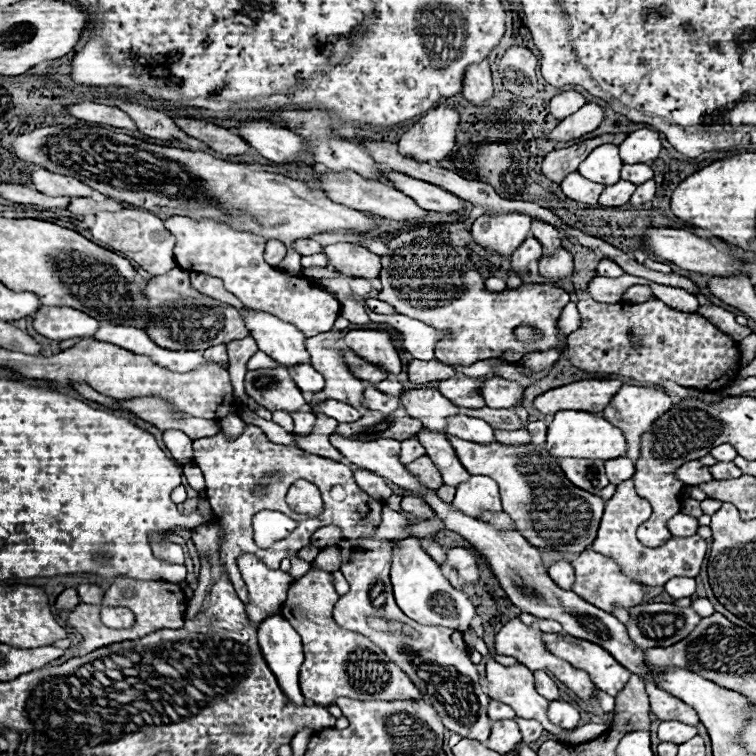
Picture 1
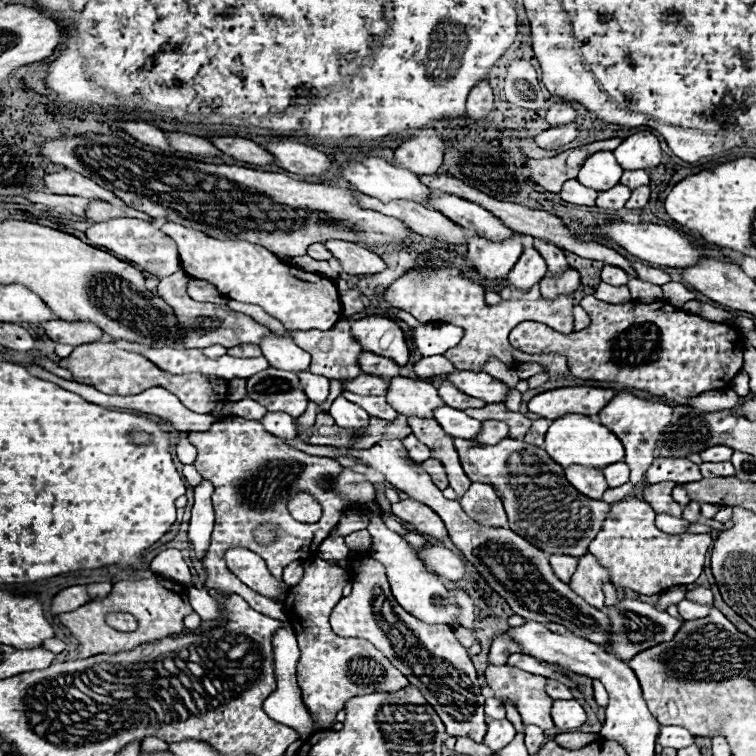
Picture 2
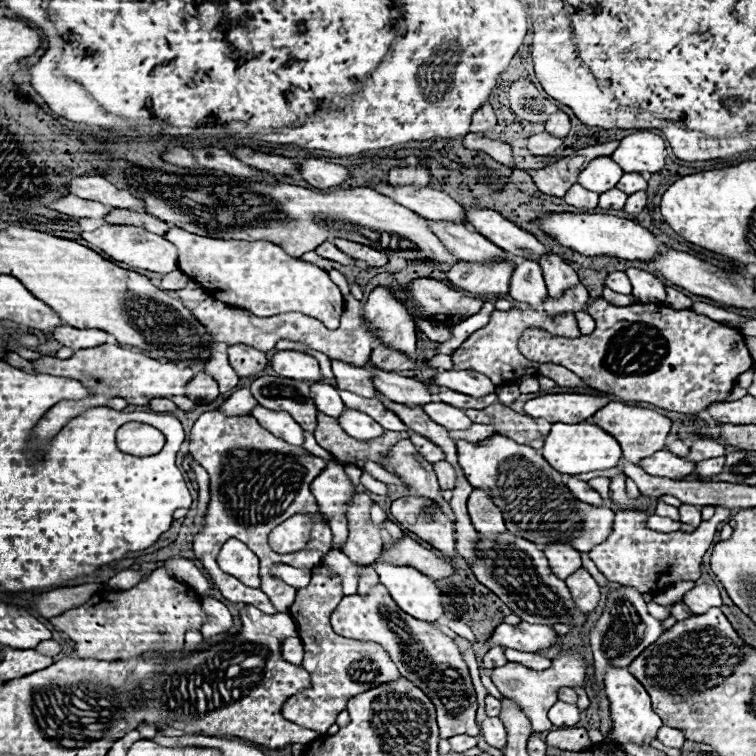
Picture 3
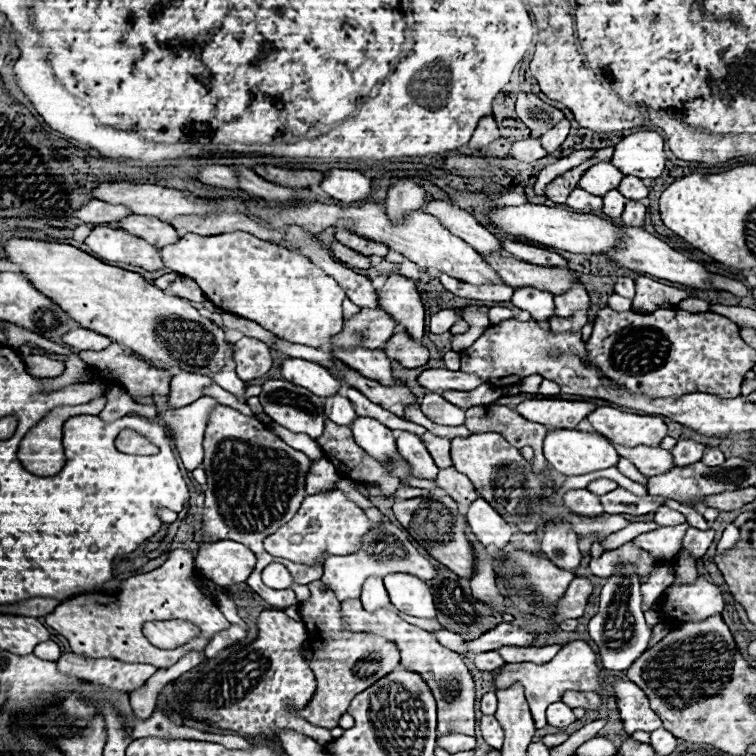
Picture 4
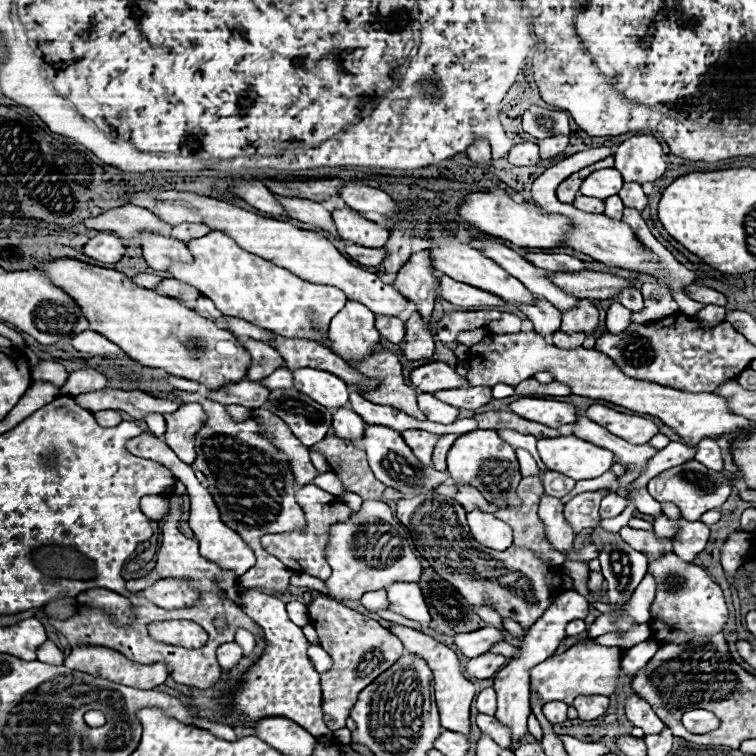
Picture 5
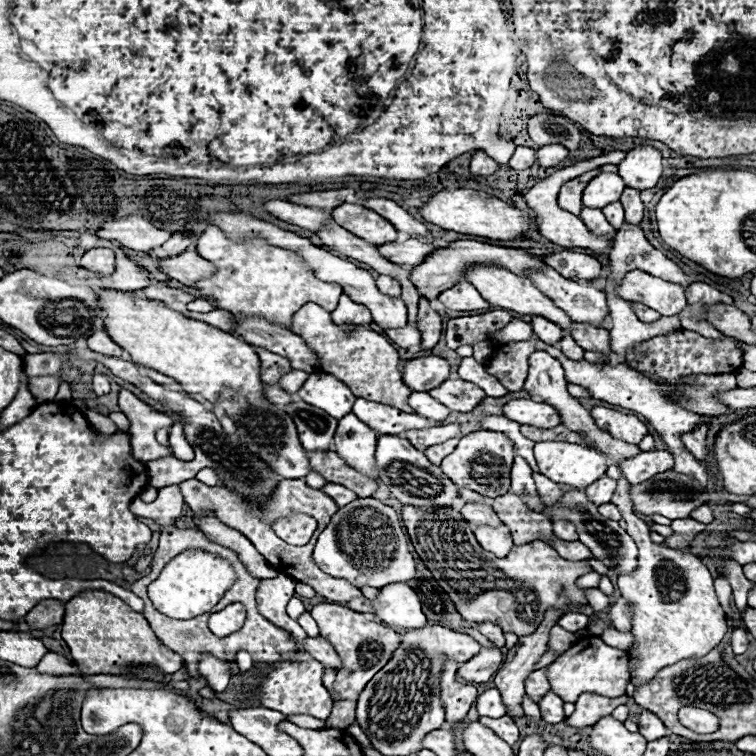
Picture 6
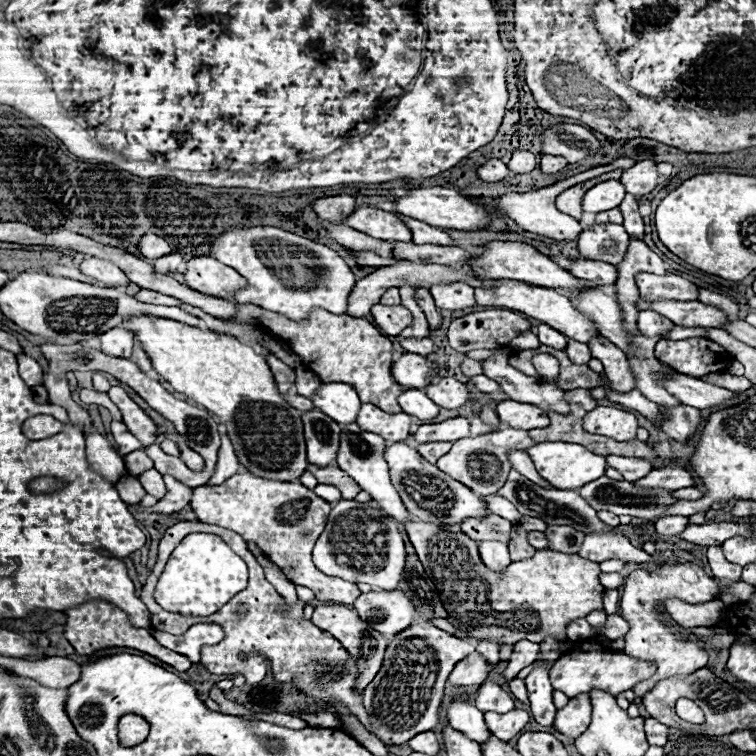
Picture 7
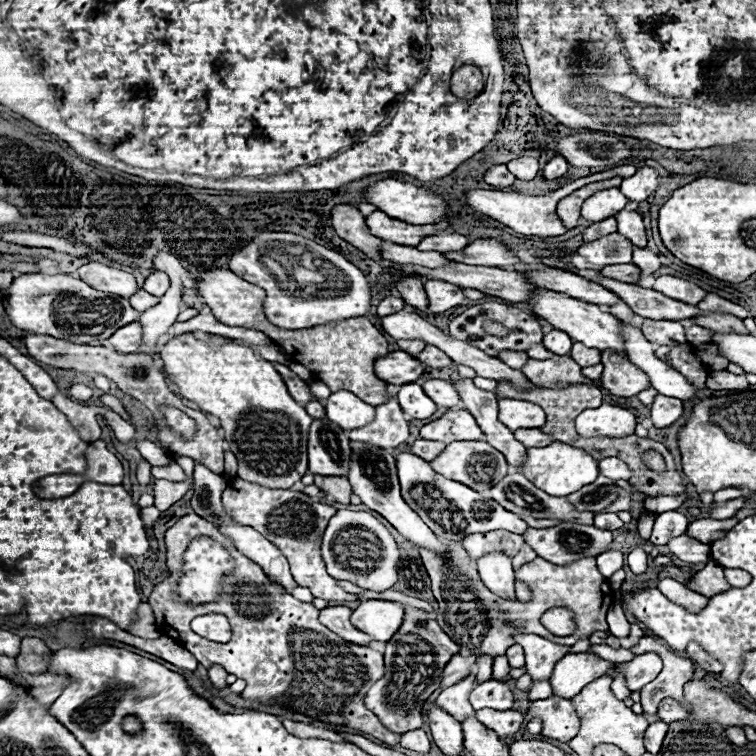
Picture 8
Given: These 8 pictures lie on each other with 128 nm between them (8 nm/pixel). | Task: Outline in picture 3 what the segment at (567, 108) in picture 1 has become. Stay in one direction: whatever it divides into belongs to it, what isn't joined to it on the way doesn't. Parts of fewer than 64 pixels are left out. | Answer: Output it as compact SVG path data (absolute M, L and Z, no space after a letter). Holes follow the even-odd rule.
M562 110L554 112L546 122L546 132L554 134L554 136L566 136L568 130L570 130L570 118Z

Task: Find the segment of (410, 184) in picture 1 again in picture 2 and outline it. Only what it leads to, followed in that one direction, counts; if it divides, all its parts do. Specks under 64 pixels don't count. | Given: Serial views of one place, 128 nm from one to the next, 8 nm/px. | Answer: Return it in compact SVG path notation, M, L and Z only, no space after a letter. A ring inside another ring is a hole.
M432 192L428 196L428 206L438 210L438 212L442 212L446 218L454 220L454 224L470 228L470 230L474 230L480 236L486 236L490 240L504 240L506 236L514 234L496 216L486 212L478 204L462 200L462 198L454 196L454 194Z

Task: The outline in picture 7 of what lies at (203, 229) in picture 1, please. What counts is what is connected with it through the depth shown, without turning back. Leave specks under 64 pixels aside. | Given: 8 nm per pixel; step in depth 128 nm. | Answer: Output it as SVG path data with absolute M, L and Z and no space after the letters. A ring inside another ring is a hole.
M272 226L222 232L214 240L210 256L246 278L248 284L234 292L238 304L254 304L284 314L290 320L304 320L314 306L334 314L344 314L348 294L356 284L352 270L334 250Z

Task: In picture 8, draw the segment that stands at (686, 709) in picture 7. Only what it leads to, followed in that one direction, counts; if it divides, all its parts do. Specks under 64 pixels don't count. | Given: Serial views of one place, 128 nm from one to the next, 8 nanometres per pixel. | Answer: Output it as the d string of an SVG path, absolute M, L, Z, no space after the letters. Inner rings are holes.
M652 634L642 636L630 648L630 652L634 652L634 654L654 652L654 654L662 656L662 660L664 660L664 668L656 676L656 680L652 680L650 684L646 684L646 688L640 690L644 712L656 714L660 700L664 700L666 697L672 697L680 702L684 700L684 684L692 680L692 674L696 670L696 664L692 664L692 660L686 654L670 650L668 646L664 646L660 642L660 638L656 638Z

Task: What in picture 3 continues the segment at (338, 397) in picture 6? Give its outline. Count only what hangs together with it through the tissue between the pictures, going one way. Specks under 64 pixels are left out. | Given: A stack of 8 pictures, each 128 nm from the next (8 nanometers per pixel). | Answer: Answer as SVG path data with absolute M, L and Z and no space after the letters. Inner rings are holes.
M276 350L270 358L270 366L276 370L278 376L294 378L294 380L324 380L320 374L318 360L300 350Z

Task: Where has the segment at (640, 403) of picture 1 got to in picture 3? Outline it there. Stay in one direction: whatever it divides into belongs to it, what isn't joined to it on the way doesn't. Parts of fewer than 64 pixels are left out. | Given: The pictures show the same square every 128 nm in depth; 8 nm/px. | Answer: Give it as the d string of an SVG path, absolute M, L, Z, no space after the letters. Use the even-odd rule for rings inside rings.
M622 400L608 402L604 408L600 408L592 416L592 422L596 426L600 426L602 430L610 432L620 442L624 460L628 460L632 464L640 464L640 460L644 460L646 456L652 456L654 452L658 452L658 448L664 448L666 434L670 432L670 418L666 418L666 416L654 412L654 410L648 410L648 408L628 406ZM716 507L710 520L702 522L694 532L662 534L646 526L648 514L644 510L618 510L610 536L590 550L590 558L598 570L616 584L636 588L640 594L664 590L680 580L698 580L700 564L716 534L716 526L726 522L726 508Z

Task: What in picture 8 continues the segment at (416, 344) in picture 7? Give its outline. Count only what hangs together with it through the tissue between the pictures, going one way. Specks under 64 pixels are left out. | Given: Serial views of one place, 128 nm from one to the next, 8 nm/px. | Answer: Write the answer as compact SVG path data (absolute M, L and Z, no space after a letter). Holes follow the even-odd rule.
M428 344L428 346L418 354L418 360L422 360L424 364L428 364L428 366L432 366L432 368L442 368L442 366L448 364L450 358L448 358L440 348Z

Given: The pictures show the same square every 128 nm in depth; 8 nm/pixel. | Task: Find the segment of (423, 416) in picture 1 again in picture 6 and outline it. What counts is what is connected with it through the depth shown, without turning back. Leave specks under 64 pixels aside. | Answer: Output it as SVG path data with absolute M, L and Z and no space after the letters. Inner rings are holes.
M342 294L340 298L340 304L338 308L332 312L332 320L334 324L340 324L340 326L362 326L362 328L370 328L373 319L370 310L362 305L352 302L346 294Z

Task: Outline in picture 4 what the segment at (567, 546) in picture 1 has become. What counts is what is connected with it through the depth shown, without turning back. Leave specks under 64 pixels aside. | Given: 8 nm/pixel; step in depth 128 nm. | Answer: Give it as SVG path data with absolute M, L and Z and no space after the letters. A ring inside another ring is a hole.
M484 432L484 434L472 434L468 438L454 438L452 440L452 462L458 472L470 478L474 484L476 492L488 500L494 510L508 520L510 524L516 524L520 532L536 532L538 528L544 528L546 522L550 520L570 520L572 530L580 536L594 536L592 542L592 556L600 556L604 552L602 540L610 536L612 532L622 530L628 526L628 520L622 516L610 516L610 514L600 514L596 518L588 516L578 516L570 512L566 506L552 506L550 502L538 502L542 494L548 494L552 498L554 494L554 480L550 478L548 472L542 474L532 474L530 462L526 462L520 454L518 448L510 446L500 434L496 432Z

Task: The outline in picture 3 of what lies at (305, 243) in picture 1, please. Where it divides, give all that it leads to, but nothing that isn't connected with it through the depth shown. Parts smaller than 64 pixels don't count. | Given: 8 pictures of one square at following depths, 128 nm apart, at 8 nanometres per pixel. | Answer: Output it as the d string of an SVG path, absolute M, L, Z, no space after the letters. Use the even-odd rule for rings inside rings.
M322 242L316 250L314 250L318 256L326 258L326 260L332 260L332 262L340 262L340 264L354 264L354 266L360 266L358 260L352 260L348 256L344 256L344 252L340 252L332 242Z

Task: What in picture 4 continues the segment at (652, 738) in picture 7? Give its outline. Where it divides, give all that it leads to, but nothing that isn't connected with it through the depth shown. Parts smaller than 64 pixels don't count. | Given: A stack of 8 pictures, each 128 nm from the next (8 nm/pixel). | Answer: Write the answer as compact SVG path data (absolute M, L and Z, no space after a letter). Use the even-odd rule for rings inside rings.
M616 678L614 692L626 734L632 736L638 730L652 732L662 726L662 720L650 710L648 696L632 680Z

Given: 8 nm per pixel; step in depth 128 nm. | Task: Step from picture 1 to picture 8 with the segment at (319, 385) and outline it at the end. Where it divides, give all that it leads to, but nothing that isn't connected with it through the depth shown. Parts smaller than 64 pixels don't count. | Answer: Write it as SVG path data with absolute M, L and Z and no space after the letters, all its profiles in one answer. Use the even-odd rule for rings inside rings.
M350 440L350 448L352 448L352 456L350 456L350 474L348 474L348 480L354 488L354 494L358 494L362 498L362 502L382 514L406 540L418 544L418 546L424 546L424 548L430 548L430 550L438 550L438 554L446 554L446 546L434 536L434 532L430 532L430 528L426 528L426 524L422 524L422 520L418 518L418 514L402 500L400 496L400 484L398 484L398 476L396 476L396 460L394 456L384 450L384 448L378 448L374 444L368 444L368 442L356 442L356 440Z

